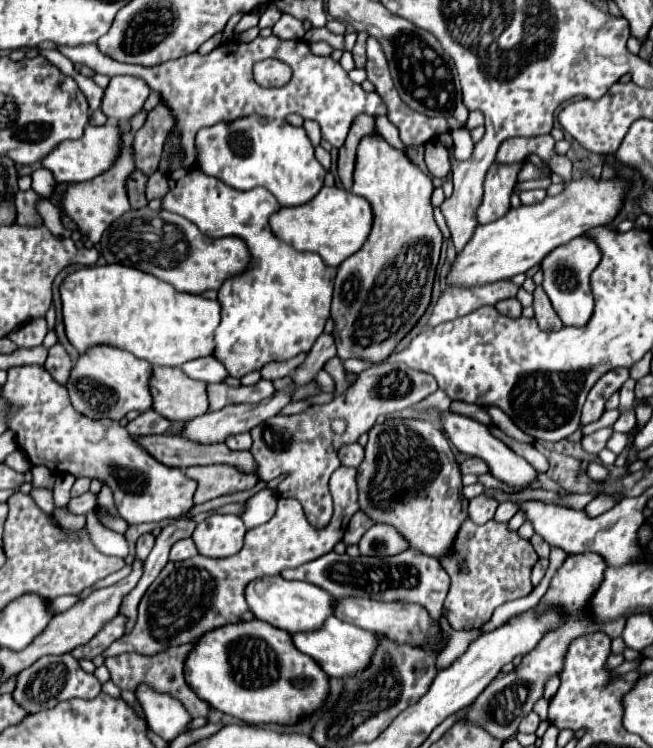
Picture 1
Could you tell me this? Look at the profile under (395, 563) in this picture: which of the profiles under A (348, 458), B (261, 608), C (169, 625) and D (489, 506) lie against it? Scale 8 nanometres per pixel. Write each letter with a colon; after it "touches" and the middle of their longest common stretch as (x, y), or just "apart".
A: apart
B: touches (311, 584)
C: touches (307, 562)
D: apart

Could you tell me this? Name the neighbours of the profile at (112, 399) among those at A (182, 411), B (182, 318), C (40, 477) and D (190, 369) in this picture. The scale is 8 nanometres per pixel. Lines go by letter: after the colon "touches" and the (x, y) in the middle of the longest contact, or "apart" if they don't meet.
A: touches (149, 387)
B: touches (121, 350)
C: apart
D: apart

